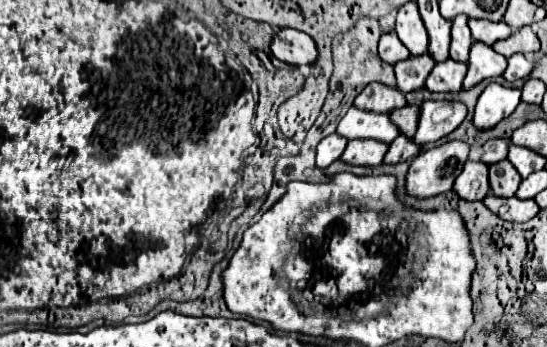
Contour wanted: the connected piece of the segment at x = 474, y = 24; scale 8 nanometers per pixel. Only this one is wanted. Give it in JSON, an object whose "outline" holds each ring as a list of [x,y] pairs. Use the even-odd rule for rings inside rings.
{"outline":[[[470,19],[470,31],[472,37],[480,43],[488,43],[490,47],[500,41],[500,39],[508,39],[512,35],[512,29],[500,21],[500,23],[488,23],[488,21],[480,21],[480,19]]]}

